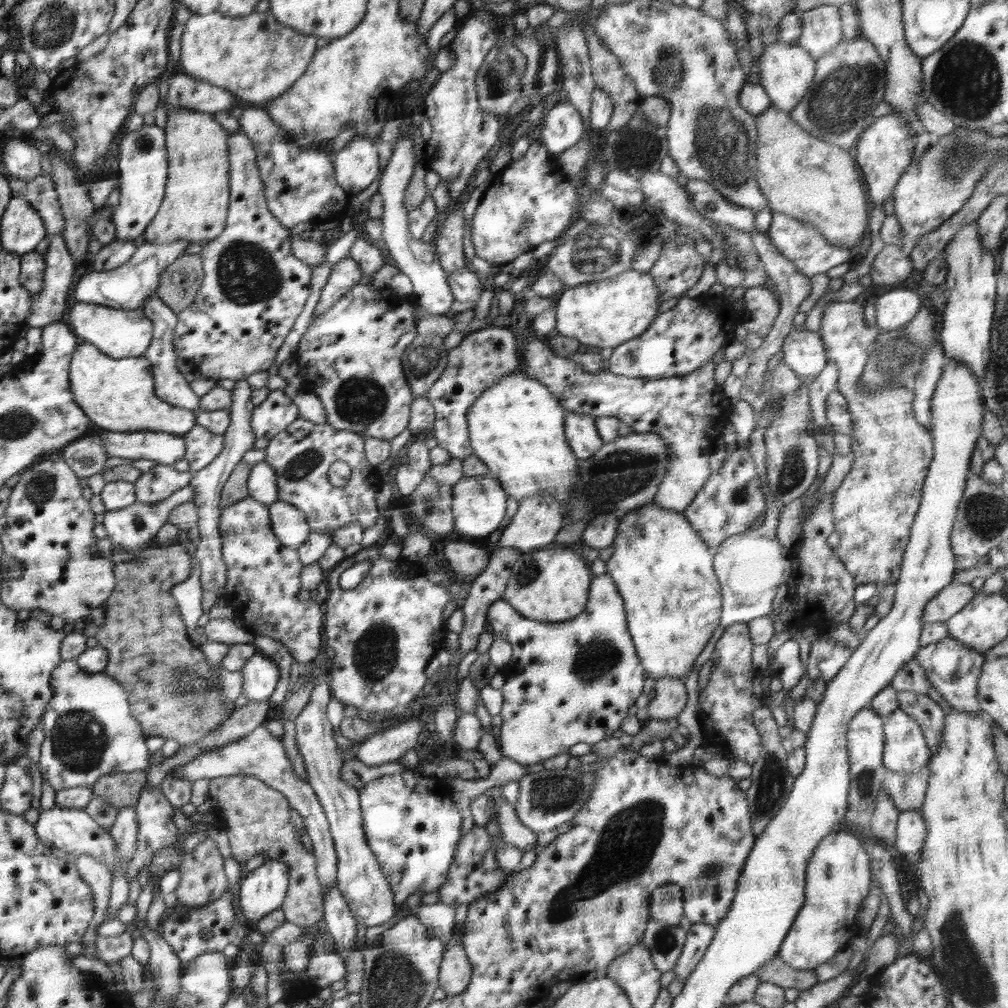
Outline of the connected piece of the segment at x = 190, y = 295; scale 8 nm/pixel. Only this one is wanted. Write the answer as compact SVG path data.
M180 254L158 281L157 297L175 313L188 308L194 302L204 278L200 254Z

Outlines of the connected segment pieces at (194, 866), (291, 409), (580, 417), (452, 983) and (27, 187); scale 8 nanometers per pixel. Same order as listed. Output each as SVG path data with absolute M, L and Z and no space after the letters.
M206 839L191 854L184 855L178 866L181 884L175 890L179 904L202 906L223 896L228 888L228 878L220 872L225 860L220 854L216 850L216 842Z
M283 390L268 393L264 402L254 407L251 425L256 438L270 440L282 433L299 417L299 407Z
M571 412L565 417L565 437L579 460L592 456L604 443L595 420L593 416L577 412Z
M453 938L446 941L443 962L440 965L439 970L439 987L442 988L447 995L462 994L464 990L468 988L468 982L470 982L471 974L472 965L467 960L463 945L458 945Z
M44 174L38 175L36 179L30 181L22 181L14 177L7 178L11 182L11 191L16 198L27 199L38 213L43 217L43 221L48 228L48 237L54 237L56 235L64 235L65 218L59 205L57 192L55 191L54 179L50 176L44 176Z

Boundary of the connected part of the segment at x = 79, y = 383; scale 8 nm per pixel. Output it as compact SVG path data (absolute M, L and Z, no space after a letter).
M80 341L70 364L70 382L75 401L99 429L110 431L162 431L182 435L198 426L200 414L178 410L172 403L154 396L154 367L144 356L115 359L91 342Z

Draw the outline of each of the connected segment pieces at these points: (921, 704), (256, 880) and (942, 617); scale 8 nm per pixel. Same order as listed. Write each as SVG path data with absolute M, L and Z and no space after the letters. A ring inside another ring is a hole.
M908 690L897 692L897 701L899 702L898 708L910 718L914 718L920 726L930 754L936 754L944 731L945 712L942 707L927 694Z
M265 861L241 881L240 910L248 921L259 921L273 910L280 909L287 898L290 868L280 861Z
M952 583L946 586L932 601L928 602L922 614L922 623L944 622L960 612L974 596L977 590L972 589L968 583Z

